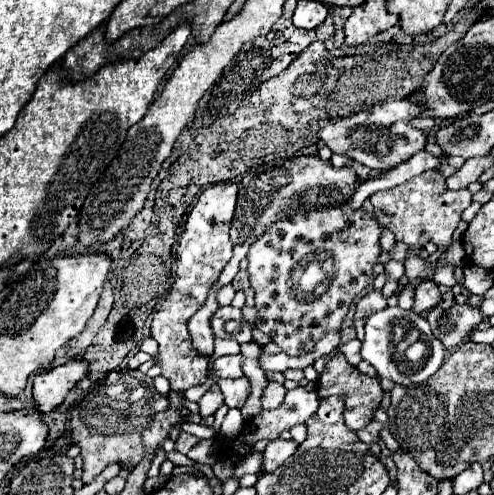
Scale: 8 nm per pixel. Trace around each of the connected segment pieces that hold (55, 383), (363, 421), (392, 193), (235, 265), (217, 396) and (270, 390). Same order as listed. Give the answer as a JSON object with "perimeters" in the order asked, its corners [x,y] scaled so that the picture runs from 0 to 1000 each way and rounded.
{"perimeters":[[[[140,727],[128,739],[83,752],[67,768],[67,808],[83,836],[103,832],[119,816],[128,816],[136,792],[172,760],[176,731],[172,727]]],[[[686,711],[678,715],[662,739],[658,739],[658,752],[646,760],[642,768],[642,796],[646,804],[662,804],[662,800],[698,800],[702,804],[702,820],[698,820],[698,857],[723,873],[731,869],[735,861],[743,861],[751,848],[755,848],[755,836],[759,828],[767,824],[771,816],[771,804],[775,804],[775,788],[771,788],[771,776],[767,776],[767,760],[759,764],[747,764],[747,760],[735,760],[723,743],[706,739],[698,731],[698,719]]],[[[864,343],[812,376],[759,388],[747,404],[767,453],[783,457],[808,489],[824,489],[828,497],[860,497],[860,489],[881,489],[893,501],[913,493],[913,477],[933,448],[933,432],[953,412],[953,388],[945,380],[913,388],[889,343]]],[[[601,315],[601,319],[569,319],[565,327],[549,323],[524,335],[512,335],[512,343],[500,343],[484,360],[476,360],[484,376],[484,400],[480,420],[472,436],[468,457],[468,489],[472,489],[472,521],[447,549],[443,566],[423,590],[419,610],[411,622],[387,642],[383,671],[391,683],[391,699],[399,711],[427,719],[431,715],[431,671],[427,671],[427,638],[439,626],[435,594],[443,582],[464,574],[472,558],[484,549],[484,529],[500,517],[508,493],[516,493],[516,481],[524,481],[553,448],[581,440],[597,432],[601,424],[654,424],[654,420],[678,420],[706,408],[723,376],[731,372],[723,347],[715,339],[678,339],[670,327],[654,327],[646,315]]],[[[431,776],[415,796],[411,804],[399,812],[403,816],[403,836],[415,844],[415,840],[431,840],[447,820],[451,820],[451,796],[443,788],[439,776]]],[[[545,772],[540,784],[532,788],[532,800],[528,800],[528,820],[536,828],[549,828],[549,824],[561,824],[569,820],[573,804],[577,804],[581,788],[573,776],[561,776],[561,772]]]]}

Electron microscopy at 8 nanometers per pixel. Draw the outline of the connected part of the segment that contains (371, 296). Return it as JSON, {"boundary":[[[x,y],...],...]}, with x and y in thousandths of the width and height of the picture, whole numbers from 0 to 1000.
{"boundary":[[[751,586],[743,598],[735,598],[727,606],[723,626],[719,626],[719,646],[715,646],[727,687],[735,687],[735,679],[739,679],[739,671],[735,671],[739,642],[747,642],[747,634],[779,626],[779,622],[783,622],[783,606],[771,598],[771,586]]]}

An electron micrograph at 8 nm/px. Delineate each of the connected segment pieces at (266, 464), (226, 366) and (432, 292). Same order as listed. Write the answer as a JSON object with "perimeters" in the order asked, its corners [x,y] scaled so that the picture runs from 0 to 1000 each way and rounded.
{"perimeters":[[[[561,885],[553,893],[540,897],[536,905],[536,925],[532,925],[532,945],[528,954],[553,954],[561,941],[569,941],[585,921],[597,917],[601,909],[601,893],[589,885],[589,889],[573,889],[573,885]]],[[[488,715],[435,723],[435,731],[431,731],[431,760],[435,764],[488,764],[492,760],[488,727],[492,727]]],[[[856,570],[844,586],[840,586],[840,614],[836,614],[836,626],[844,634],[856,634],[872,622],[881,622],[889,610],[893,610],[893,590],[885,582],[881,570]]]]}

